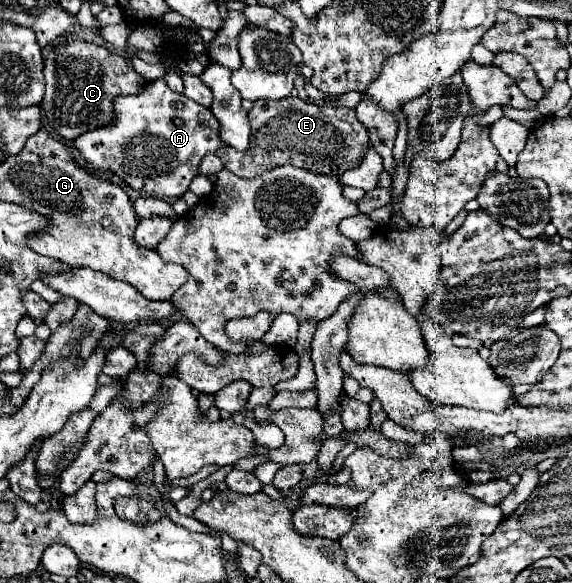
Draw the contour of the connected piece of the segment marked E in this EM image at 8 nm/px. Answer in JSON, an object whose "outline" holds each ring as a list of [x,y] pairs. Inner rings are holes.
{"outline":[[[287,97],[281,101],[255,101],[253,109],[249,111],[249,123],[251,141],[247,151],[223,147],[217,153],[231,173],[247,179],[285,163],[313,173],[341,175],[345,169],[357,167],[363,161],[369,145],[367,129],[363,129],[363,123],[359,123],[353,109],[305,103],[299,97]]]}

